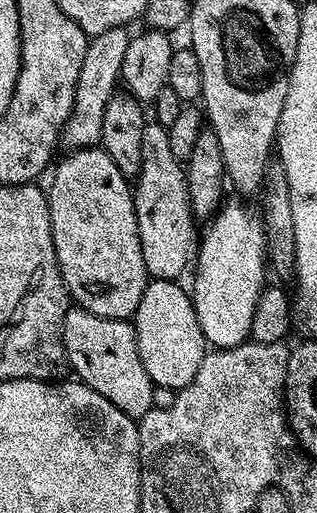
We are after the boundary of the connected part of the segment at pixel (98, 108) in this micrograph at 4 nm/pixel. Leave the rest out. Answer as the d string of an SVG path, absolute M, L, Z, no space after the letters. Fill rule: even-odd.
M128 27L112 28L103 30L103 34L92 37L87 46L87 54L83 54L83 67L79 70L79 82L75 86L75 106L71 118L65 124L65 129L61 131L61 144L69 150L78 148L91 148L101 143L103 134L103 114L107 112L107 102L112 98L113 93L118 89L121 79L121 67L123 57L127 54L127 46L131 39L131 32Z

